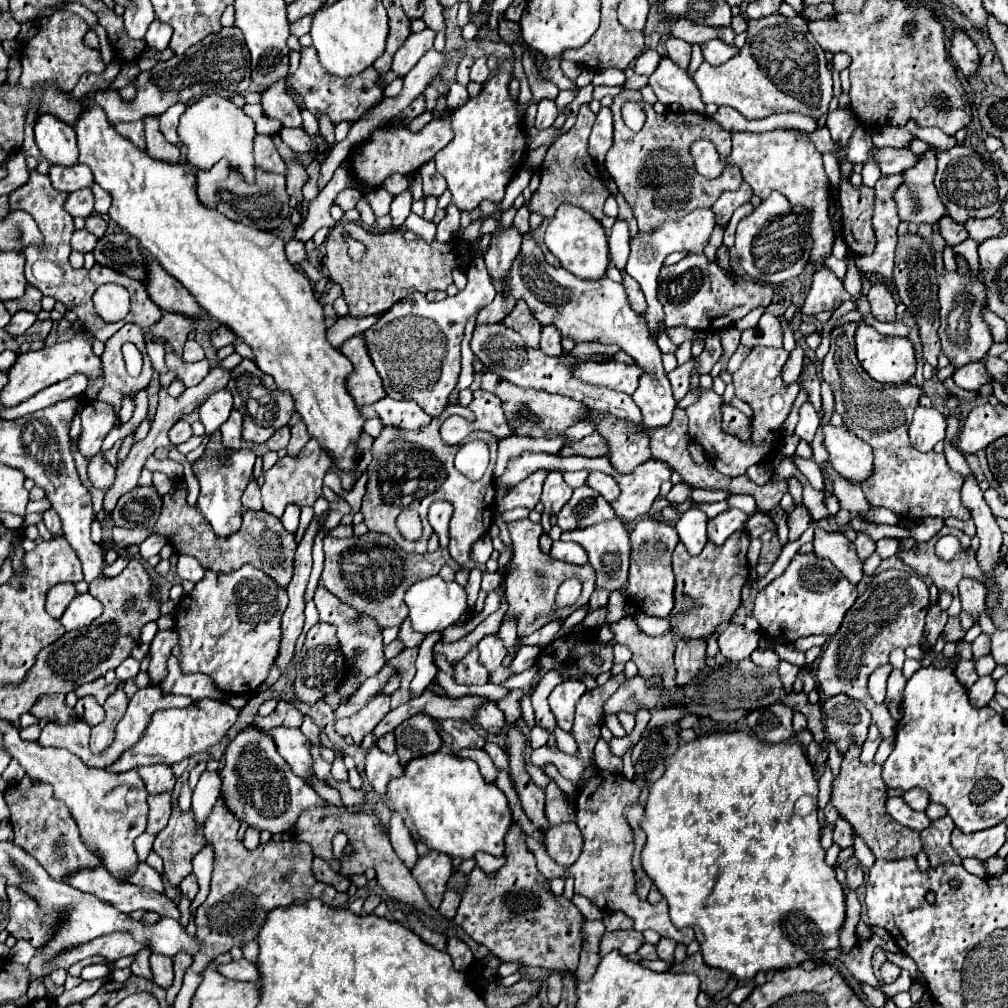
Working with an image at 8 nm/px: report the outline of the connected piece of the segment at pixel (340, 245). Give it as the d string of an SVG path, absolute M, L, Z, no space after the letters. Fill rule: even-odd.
M341 220L331 230L325 240L325 266L329 268L329 276L333 282L339 282L343 288L343 298L349 306L349 314L355 318L377 316L389 310L397 300L405 298L411 292L429 290L447 290L453 284L451 272L455 268L463 268L471 262L471 246L465 240L453 238L449 242L425 242L417 238L413 242L405 242L401 232L391 230L385 234L371 234L359 224ZM347 240L361 240L367 246L367 256L361 262L353 262L347 254Z

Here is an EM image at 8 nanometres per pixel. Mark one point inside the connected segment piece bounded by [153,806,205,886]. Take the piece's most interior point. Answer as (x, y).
(177, 843)

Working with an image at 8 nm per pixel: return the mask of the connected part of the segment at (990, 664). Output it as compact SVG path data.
M985 656L985 658L981 658L981 660L977 660L975 662L975 668L977 668L977 674L979 676L987 676L987 674L991 674L993 670L995 670L995 660L991 658L991 656Z

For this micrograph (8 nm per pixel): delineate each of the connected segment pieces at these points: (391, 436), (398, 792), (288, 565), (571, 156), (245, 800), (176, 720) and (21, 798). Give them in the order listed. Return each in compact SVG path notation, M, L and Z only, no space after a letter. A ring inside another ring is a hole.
M451 404L445 408L445 412L439 418L433 418L433 422L417 432L405 432L399 428L389 428L385 426L381 436L373 444L373 462L369 464L369 482L367 482L367 492L363 496L363 506L361 514L371 532L381 532L389 534L405 552L415 552L415 554L425 554L427 552L427 540L433 534L429 522L427 522L427 508L435 500L449 500L455 508L453 518L449 525L449 546L448 550L453 560L457 564L467 566L469 570L475 568L475 564L469 560L469 550L475 540L485 536L493 524L495 516L495 478L493 478L493 468L497 462L497 438L489 432L471 432L467 440L485 440L489 446L490 462L485 471L485 478L471 482L461 476L461 472L453 466L453 458L457 454L457 446L447 446L441 442L439 436L439 426L443 420L447 420L451 414L465 416L469 422L473 422L473 412L465 406ZM413 508L419 512L421 522L423 522L423 536L417 542L405 540L397 526L395 518L405 510Z
M435 752L415 758L405 766L405 774L401 778L393 778L389 782L387 796L393 802L393 810L401 812L412 837L427 844L431 850L445 852L451 858L473 858L477 852L503 856L505 836L513 824L511 806L507 804L507 796L493 782L485 782L473 760L459 760L447 752Z
M175 484L175 488L163 496L163 512L153 528L125 530L113 526L113 544L117 548L125 548L129 544L141 544L149 534L157 532L167 536L167 540L173 544L177 554L181 552L181 554L195 556L205 570L233 572L245 562L249 562L257 570L273 578L281 588L289 586L289 580L293 578L293 556L297 550L297 542L295 536L283 528L279 518L269 516L269 512L265 510L257 510L257 512L245 510L241 530L229 538L217 538L217 534L211 530L211 524L201 516L201 512L197 508L187 506L185 496L187 496L187 488L183 484Z
M581 106L575 126L569 132L565 132L559 140L555 140L555 144L547 150L545 160L539 169L541 184L537 192L533 192L533 196L525 202L525 208L529 208L529 212L541 214L543 218L553 218L561 204L581 206L583 210L587 210L591 216L595 216L603 224L605 232L609 232L615 220L605 218L601 212L609 192L605 188L605 182L599 176L599 170L595 170L593 158L587 152L587 140L589 140L593 122L595 122L595 114L589 110L589 106Z
M255 726L241 730L225 748L223 758L225 766L219 770L221 800L237 816L239 822L247 822L251 828L279 834L293 828L297 816L307 808L329 804L309 784L291 772L289 764L285 764L277 752L273 738Z
M199 700L193 702L189 708L181 708L181 710L159 710L153 714L153 720L147 726L143 738L137 744L133 744L129 750L125 750L121 758L107 770L125 772L143 764L159 764L159 762L175 764L193 754L207 752L227 734L227 730L235 724L235 720L237 720L237 710L217 700Z
M23 776L21 782L7 786L5 802L11 810L9 822L15 830L13 844L21 846L31 856L35 856L37 862L55 880L65 882L65 876L69 876L69 872L77 872L77 868L101 866L101 860L83 846L73 816L69 814L65 804L61 804L61 800L53 798L53 790L49 790L49 784L33 782L29 776Z

